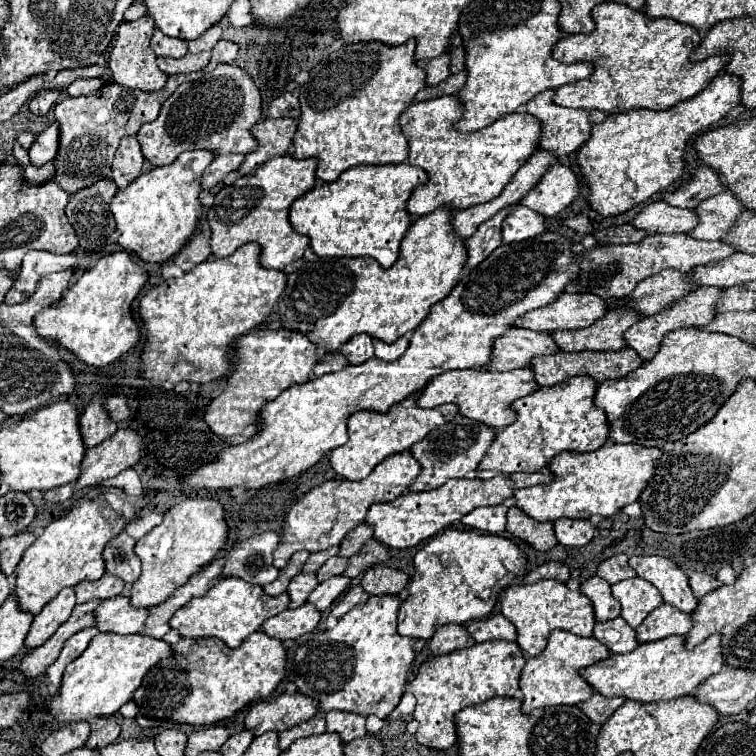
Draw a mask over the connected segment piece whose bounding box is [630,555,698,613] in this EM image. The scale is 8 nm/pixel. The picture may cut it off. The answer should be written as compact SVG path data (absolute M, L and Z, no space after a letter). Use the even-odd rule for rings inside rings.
M636 555L630 557L630 567L638 577L656 585L666 603L682 609L684 613L692 613L696 609L698 601L688 585L688 575L670 559L660 555Z

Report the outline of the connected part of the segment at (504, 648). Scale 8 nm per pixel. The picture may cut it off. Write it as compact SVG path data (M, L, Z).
M510 641L476 643L470 649L460 649L458 653L450 655L438 655L432 661L422 663L418 675L406 687L406 691L414 693L414 697L418 699L414 711L414 719L418 721L418 743L432 749L450 749L458 741L454 721L456 713L470 705L484 703L492 697L518 697L524 665L526 657L520 645Z

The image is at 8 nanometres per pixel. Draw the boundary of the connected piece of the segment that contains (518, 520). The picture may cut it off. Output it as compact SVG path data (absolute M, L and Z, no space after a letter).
M518 507L508 509L506 531L510 531L514 537L528 541L538 551L548 551L556 545L554 523L552 521L536 521Z

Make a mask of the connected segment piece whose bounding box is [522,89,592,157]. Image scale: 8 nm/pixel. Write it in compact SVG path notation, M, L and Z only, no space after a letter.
M554 89L538 93L534 99L526 103L522 111L538 117L544 123L540 149L548 149L560 157L574 153L590 137L590 111L556 105Z

